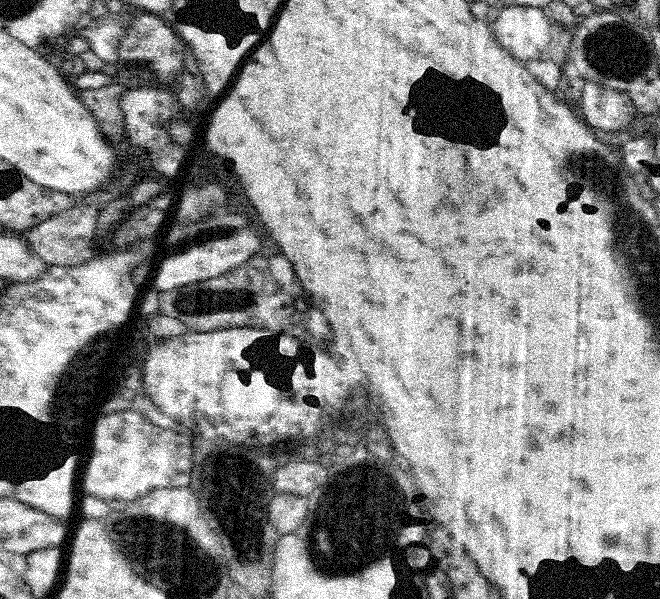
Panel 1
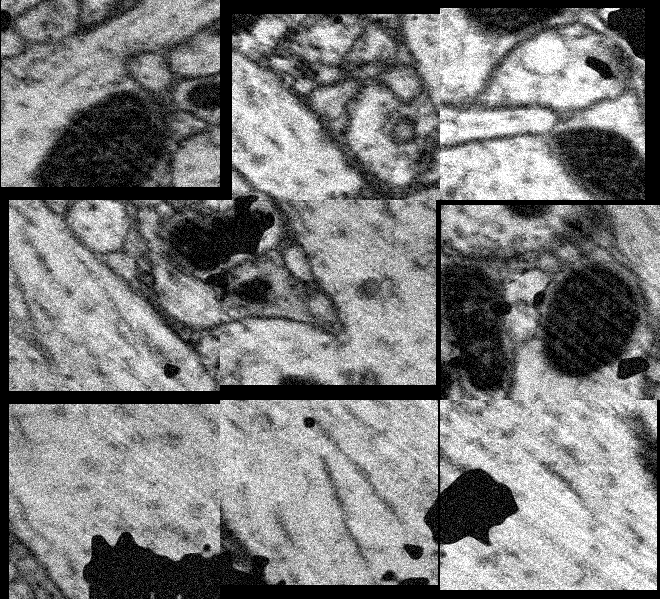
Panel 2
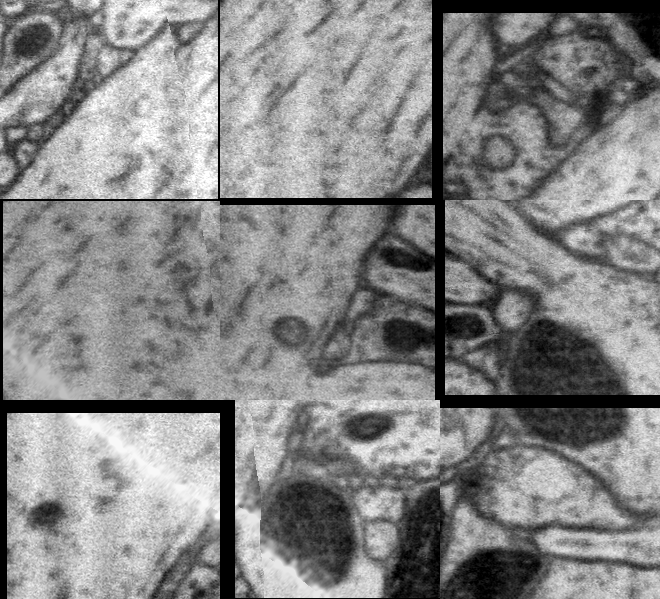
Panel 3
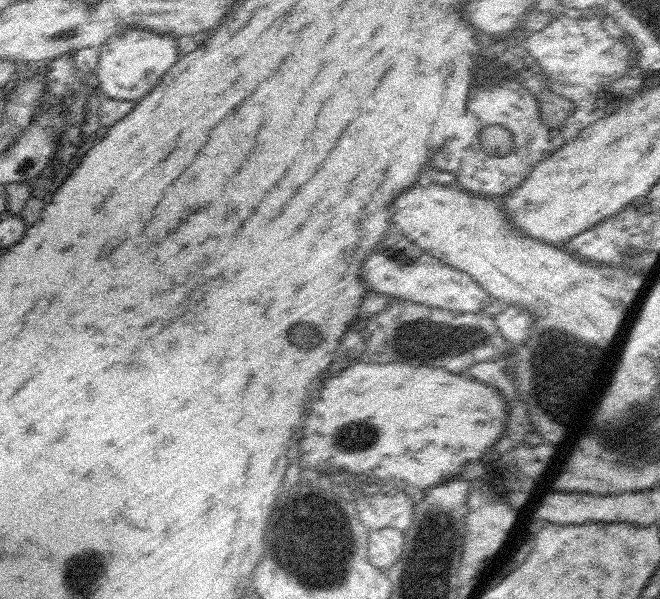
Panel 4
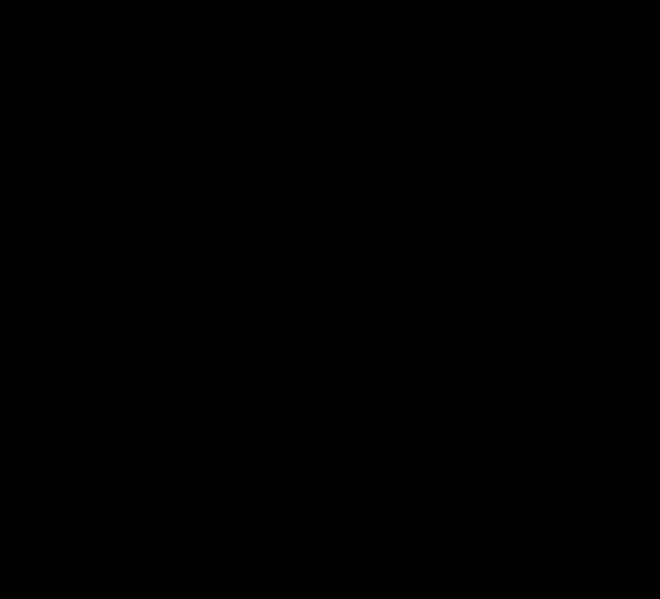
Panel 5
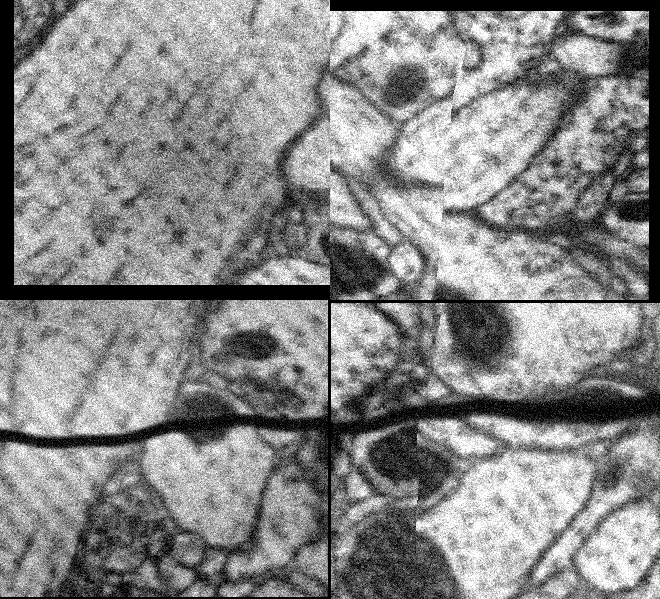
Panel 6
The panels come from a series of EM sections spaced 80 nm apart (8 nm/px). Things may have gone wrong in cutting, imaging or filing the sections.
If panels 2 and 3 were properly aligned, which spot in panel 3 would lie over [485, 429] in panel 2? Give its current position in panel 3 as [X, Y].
[179, 229]

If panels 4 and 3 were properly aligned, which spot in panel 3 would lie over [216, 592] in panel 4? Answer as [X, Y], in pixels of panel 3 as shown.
[175, 535]

